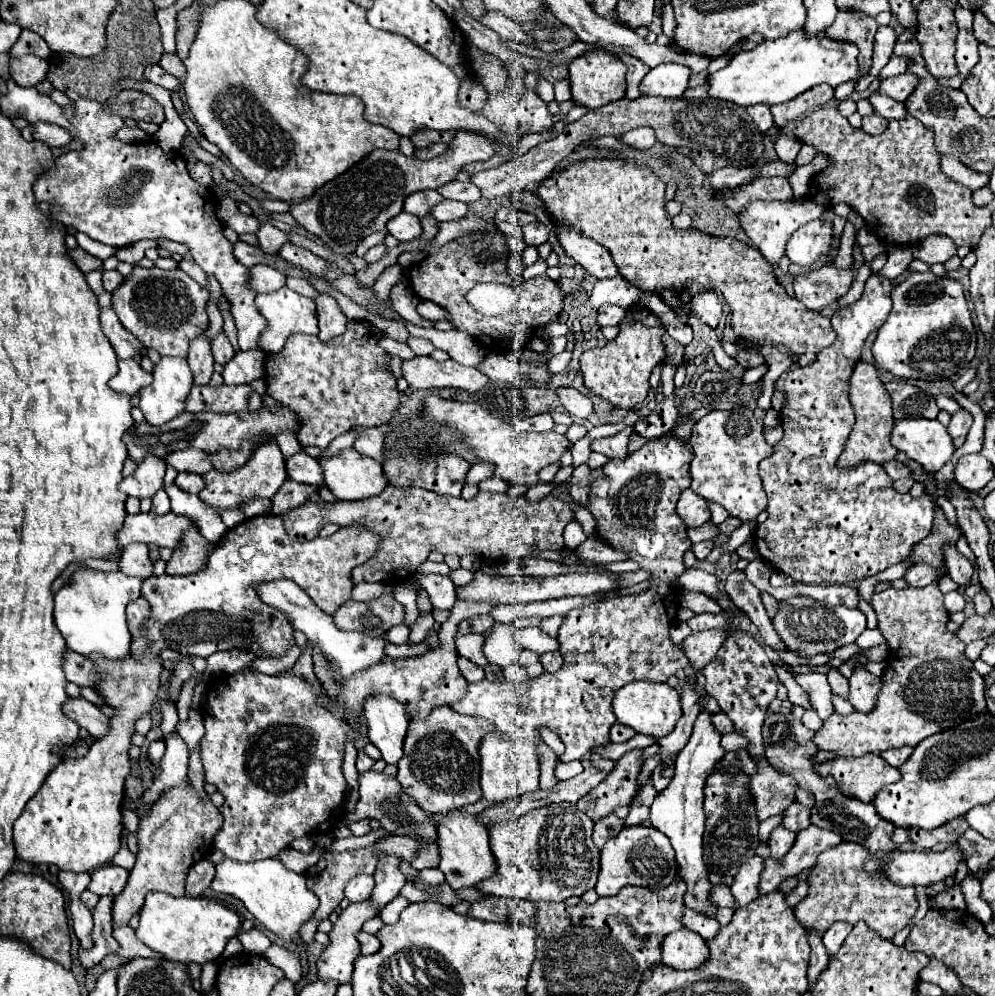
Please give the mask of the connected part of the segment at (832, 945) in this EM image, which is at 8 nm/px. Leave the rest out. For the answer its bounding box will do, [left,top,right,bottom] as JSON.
[823,921,853,955]

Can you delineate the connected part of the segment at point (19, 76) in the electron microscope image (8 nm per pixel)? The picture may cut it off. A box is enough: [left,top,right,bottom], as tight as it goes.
[9,55,49,87]

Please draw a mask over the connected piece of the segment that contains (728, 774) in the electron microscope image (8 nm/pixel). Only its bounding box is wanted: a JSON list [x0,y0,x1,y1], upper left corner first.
[703,747,759,875]

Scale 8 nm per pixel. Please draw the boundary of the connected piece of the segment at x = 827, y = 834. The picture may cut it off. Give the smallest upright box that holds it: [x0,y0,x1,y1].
[761,825,839,893]

